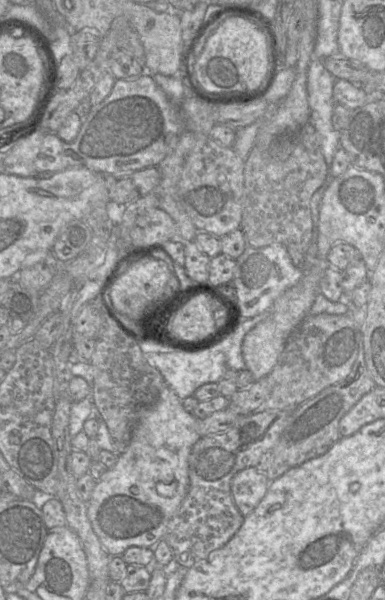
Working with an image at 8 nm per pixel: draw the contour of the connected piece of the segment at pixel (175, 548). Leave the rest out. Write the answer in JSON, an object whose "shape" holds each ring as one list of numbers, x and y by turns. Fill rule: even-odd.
{"shape":[[255,411,223,432,201,436,193,445,188,458,188,492,161,539,171,548,173,560,190,568,224,546,239,530,244,516,234,503,231,480,243,469,254,467,263,453,273,449,292,411]]}

